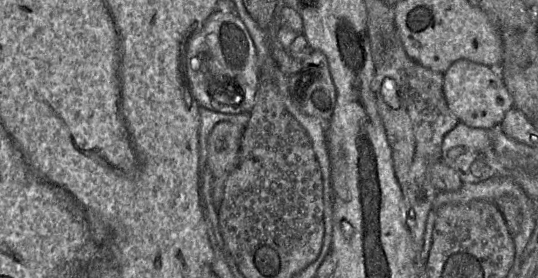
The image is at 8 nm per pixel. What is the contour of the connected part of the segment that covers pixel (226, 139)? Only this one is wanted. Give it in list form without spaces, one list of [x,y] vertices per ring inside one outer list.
[[[221,121],[207,139],[207,166],[213,174],[212,199],[217,211],[224,196],[225,182],[238,165],[243,129],[235,123]]]

